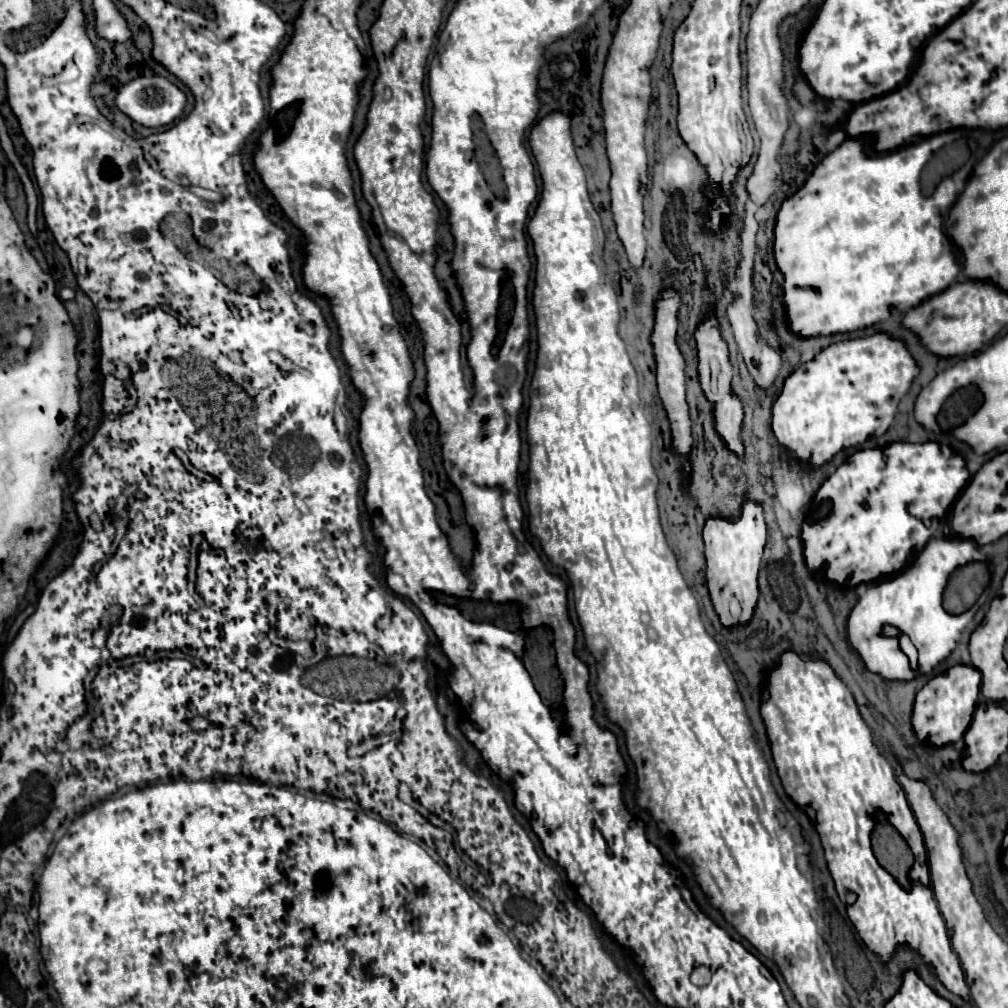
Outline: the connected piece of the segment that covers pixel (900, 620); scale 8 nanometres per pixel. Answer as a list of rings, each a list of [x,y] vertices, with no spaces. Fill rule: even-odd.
[[[933,538],[917,556],[915,564],[911,564],[903,574],[871,584],[867,592],[859,598],[855,608],[847,620],[847,638],[849,644],[859,652],[863,664],[869,672],[885,678],[885,680],[911,680],[917,674],[929,674],[937,664],[941,664],[957,646],[961,630],[971,622],[973,610],[967,610],[959,616],[951,616],[943,610],[943,588],[947,578],[957,568],[973,561],[985,560],[981,548],[971,540],[949,540],[949,538]],[[893,624],[903,634],[911,638],[915,648],[919,650],[919,670],[911,672],[907,656],[899,650],[895,638],[883,638],[881,626]]]

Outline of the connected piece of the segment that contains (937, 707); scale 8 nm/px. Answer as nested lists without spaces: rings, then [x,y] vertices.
[[[953,666],[949,672],[931,678],[919,692],[913,704],[913,732],[919,742],[927,742],[931,746],[945,746],[955,744],[965,730],[975,712],[975,704],[979,698],[981,688],[981,674],[973,666]]]

